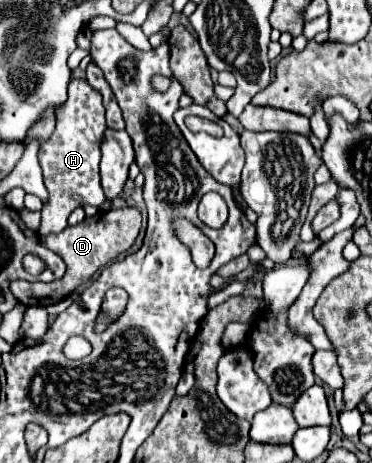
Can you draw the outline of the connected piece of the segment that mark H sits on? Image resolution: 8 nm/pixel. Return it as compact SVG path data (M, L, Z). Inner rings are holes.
M73 78L69 82L67 102L63 102L57 108L55 118L57 118L55 132L51 134L49 140L41 144L39 150L39 164L49 192L49 198L41 208L41 226L37 230L39 236L57 234L65 230L67 216L77 206L93 204L99 208L105 202L105 194L99 184L99 158L101 158L99 142L103 132L107 130L101 94L93 90L85 80Z

